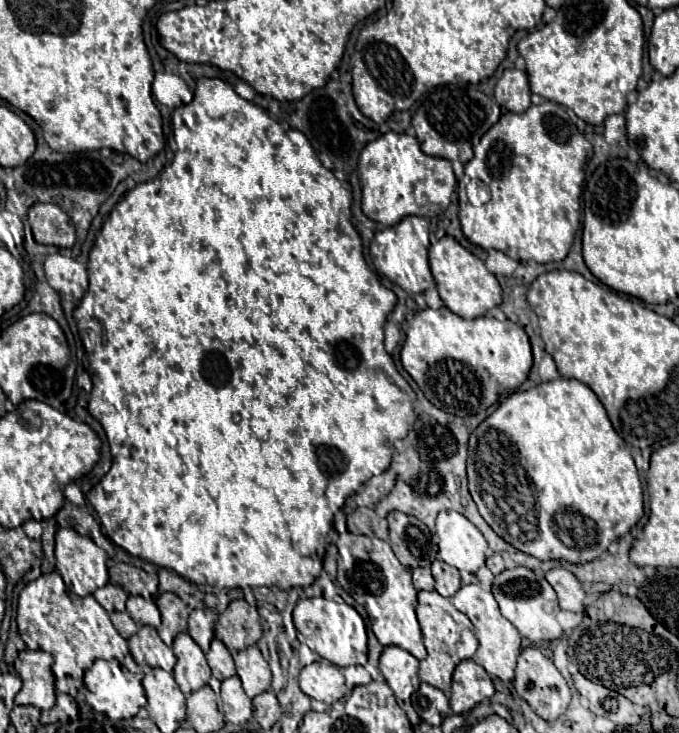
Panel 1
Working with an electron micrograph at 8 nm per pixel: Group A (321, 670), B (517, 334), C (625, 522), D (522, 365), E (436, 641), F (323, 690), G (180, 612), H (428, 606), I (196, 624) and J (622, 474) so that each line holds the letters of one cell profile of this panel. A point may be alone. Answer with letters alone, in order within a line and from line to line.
A F
B D
C J
E H
G
I

